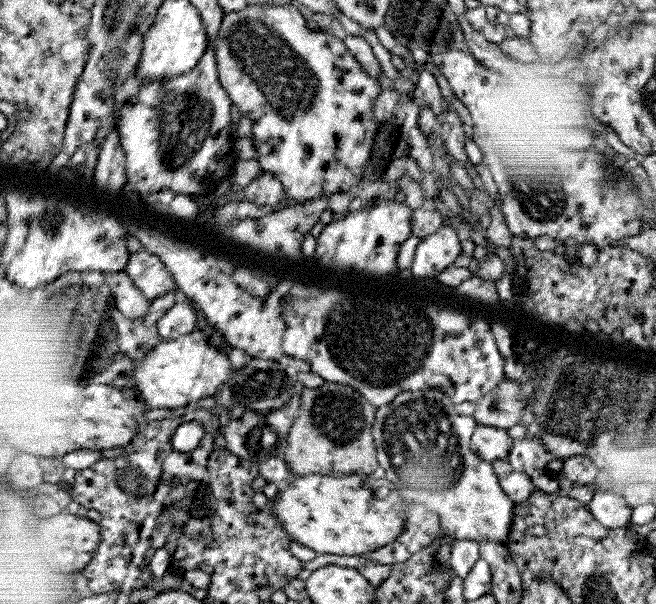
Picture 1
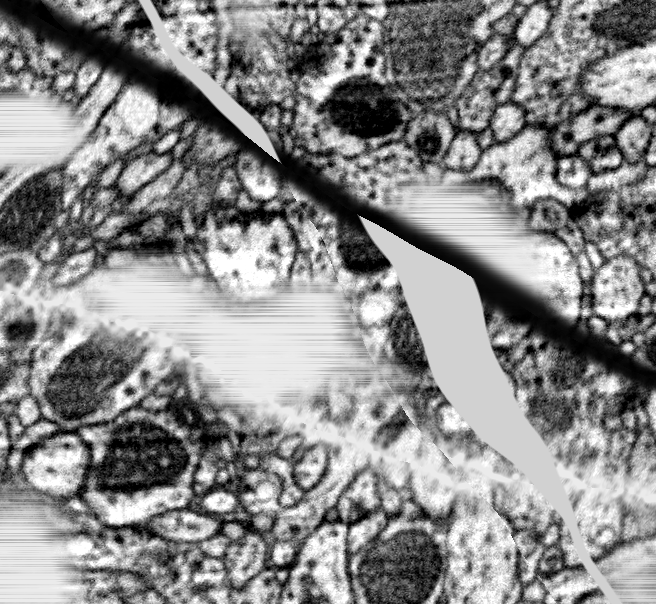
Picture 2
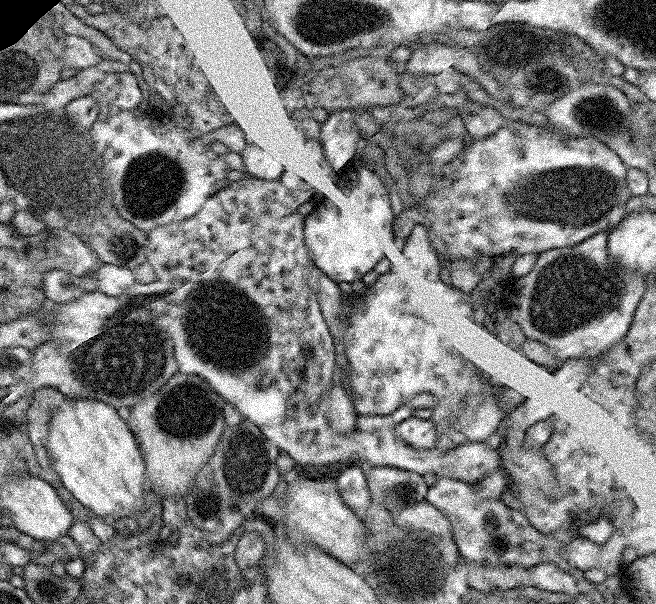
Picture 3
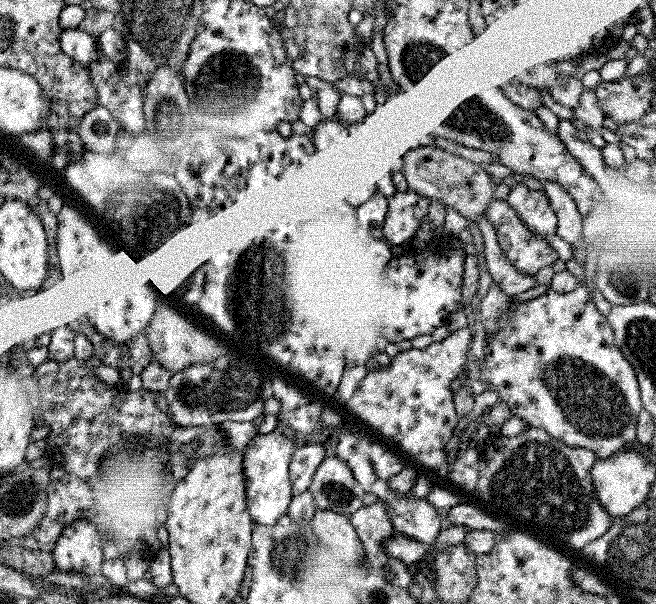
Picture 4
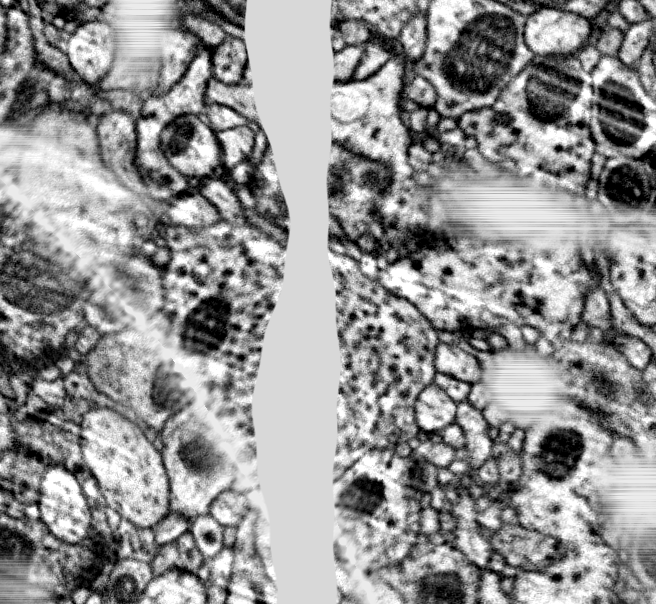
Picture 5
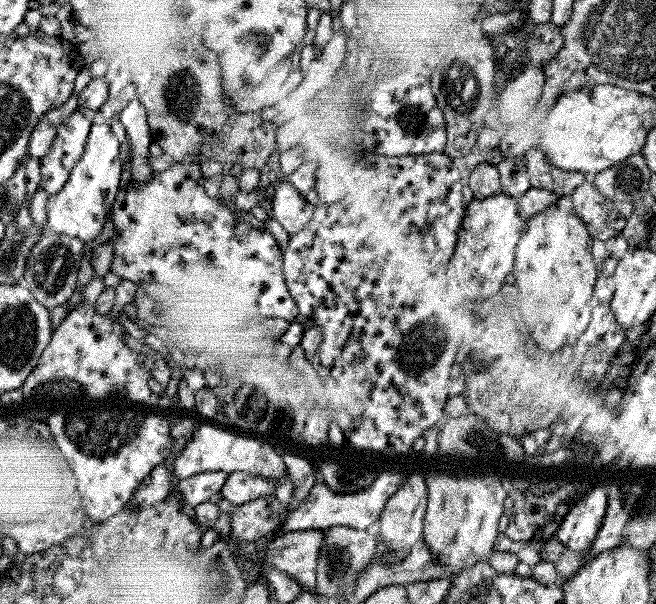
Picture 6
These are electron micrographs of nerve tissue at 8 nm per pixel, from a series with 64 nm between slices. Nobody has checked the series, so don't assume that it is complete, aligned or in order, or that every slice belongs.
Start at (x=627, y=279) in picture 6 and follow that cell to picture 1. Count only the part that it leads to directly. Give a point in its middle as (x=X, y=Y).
(x=340, y=591)

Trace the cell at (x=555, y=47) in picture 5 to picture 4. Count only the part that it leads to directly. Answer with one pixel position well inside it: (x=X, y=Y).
(x=622, y=484)

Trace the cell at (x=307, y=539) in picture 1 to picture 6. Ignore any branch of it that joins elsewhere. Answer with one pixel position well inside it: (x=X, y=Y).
(x=554, y=266)

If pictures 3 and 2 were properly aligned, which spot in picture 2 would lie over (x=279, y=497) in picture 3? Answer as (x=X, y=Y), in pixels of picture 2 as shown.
(x=404, y=394)

